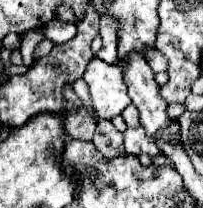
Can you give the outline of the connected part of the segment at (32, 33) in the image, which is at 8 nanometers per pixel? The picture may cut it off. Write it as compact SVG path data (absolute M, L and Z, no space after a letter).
M37 29L27 31L22 37L22 45L20 47L23 65L30 66L33 60L33 53L36 46L45 38L43 30L43 38Z

